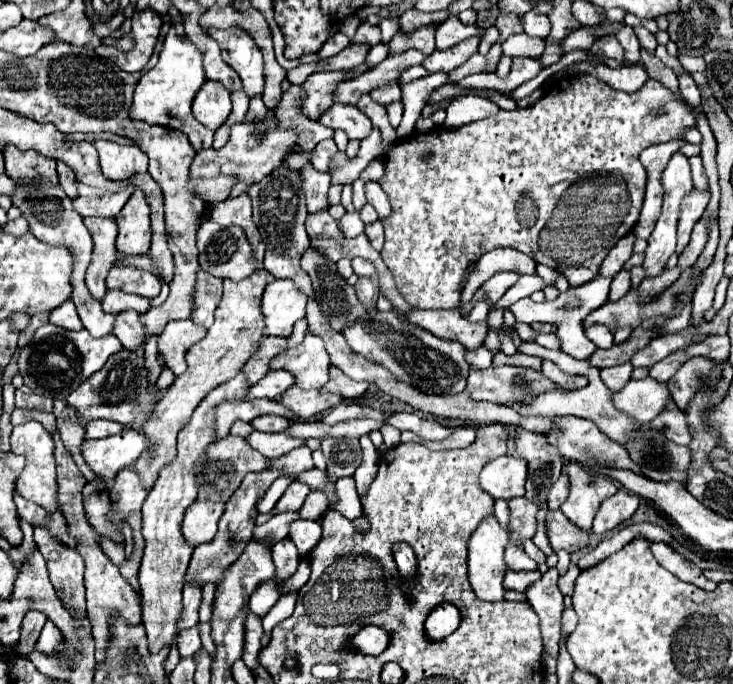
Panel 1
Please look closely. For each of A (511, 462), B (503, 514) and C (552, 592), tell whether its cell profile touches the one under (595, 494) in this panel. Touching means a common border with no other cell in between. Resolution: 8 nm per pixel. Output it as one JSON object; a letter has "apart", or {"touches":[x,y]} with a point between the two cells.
{"A":"apart","B":"apart","C":"apart"}

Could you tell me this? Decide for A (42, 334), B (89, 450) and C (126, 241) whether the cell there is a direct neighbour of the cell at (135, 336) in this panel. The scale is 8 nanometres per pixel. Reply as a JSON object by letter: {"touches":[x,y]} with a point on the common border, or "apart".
{"A":{"touches":[118,339]},"B":"apart","C":"apart"}

